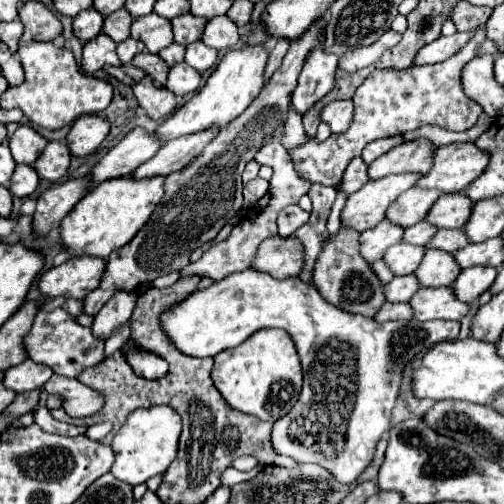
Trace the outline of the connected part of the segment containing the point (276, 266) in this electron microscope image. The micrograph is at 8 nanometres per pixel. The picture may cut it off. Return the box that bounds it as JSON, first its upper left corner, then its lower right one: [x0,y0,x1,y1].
[252,235,304,279]

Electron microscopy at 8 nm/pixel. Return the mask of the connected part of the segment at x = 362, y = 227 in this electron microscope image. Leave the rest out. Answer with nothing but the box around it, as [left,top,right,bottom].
[340,173,420,231]

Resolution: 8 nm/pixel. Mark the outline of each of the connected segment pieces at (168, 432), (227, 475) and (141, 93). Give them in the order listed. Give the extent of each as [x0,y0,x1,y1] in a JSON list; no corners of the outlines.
[[112,405,182,485],[220,465,260,487],[132,75,178,121]]

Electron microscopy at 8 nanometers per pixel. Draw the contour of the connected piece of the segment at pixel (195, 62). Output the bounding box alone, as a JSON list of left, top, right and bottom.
[186,41,218,73]

